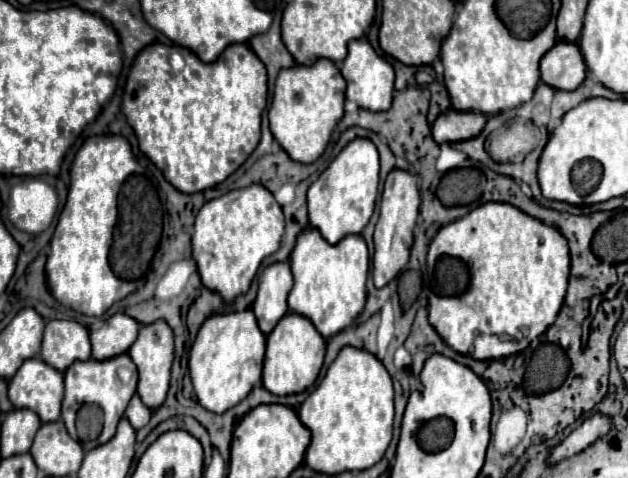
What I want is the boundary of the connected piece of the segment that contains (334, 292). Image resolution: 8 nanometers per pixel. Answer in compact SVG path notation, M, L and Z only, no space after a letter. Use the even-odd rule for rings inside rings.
M304 229L290 255L294 275L294 287L288 295L290 311L308 317L324 339L340 333L340 329L346 329L364 309L368 265L370 255L362 235L346 235L336 245L330 245L318 229Z

